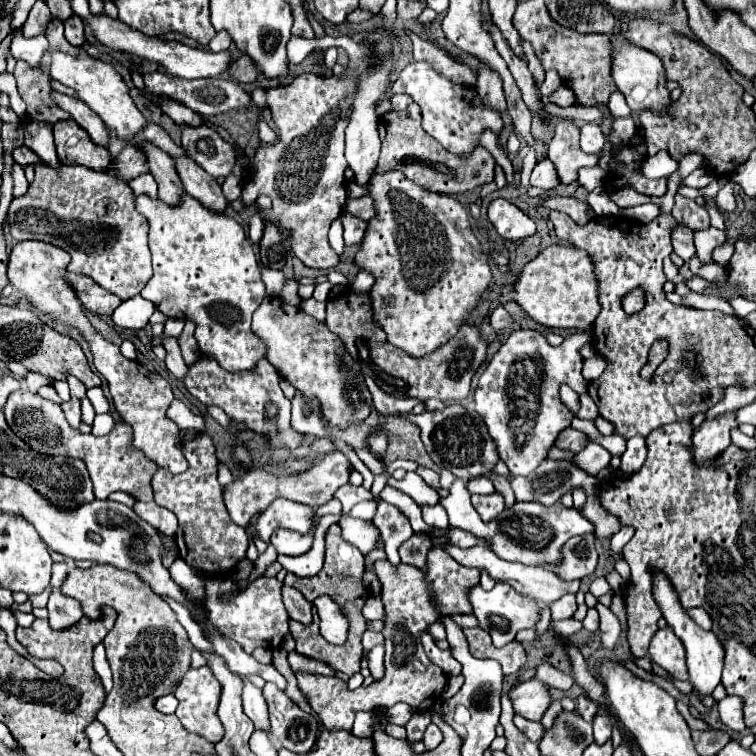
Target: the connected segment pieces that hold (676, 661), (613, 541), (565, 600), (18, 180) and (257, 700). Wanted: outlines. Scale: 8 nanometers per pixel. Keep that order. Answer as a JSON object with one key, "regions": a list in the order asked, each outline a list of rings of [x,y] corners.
{"regions":[[[[670,626],[656,630],[650,642],[650,658],[666,672],[670,672],[676,680],[688,680],[686,650]]],[[[624,526],[624,528],[620,528],[612,538],[610,538],[610,546],[614,548],[614,550],[622,550],[626,544],[628,544],[628,540],[634,536],[634,528],[630,528],[630,526]]],[[[564,594],[560,600],[550,604],[550,610],[552,610],[552,620],[570,618],[576,612],[576,598],[574,598],[574,594]]],[[[14,166],[12,176],[14,176],[14,196],[24,196],[28,190],[28,180],[24,176],[22,166]]],[[[244,680],[244,714],[254,722],[256,730],[270,732],[270,716],[268,716],[268,704],[262,696],[262,690],[252,686],[248,680]]]]}

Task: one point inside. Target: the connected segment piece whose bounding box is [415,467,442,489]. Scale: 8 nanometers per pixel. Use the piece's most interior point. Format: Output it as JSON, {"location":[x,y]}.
{"location":[432,478]}

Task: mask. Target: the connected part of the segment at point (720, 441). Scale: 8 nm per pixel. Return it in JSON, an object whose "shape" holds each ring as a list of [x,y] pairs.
{"shape":[[[736,410],[724,412],[712,420],[704,420],[694,434],[694,460],[698,464],[710,464],[720,456],[726,446],[732,444],[730,432],[738,428]]]}

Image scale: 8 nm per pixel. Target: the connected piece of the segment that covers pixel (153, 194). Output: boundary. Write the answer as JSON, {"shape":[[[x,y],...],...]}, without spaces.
{"shape":[[[142,174],[134,180],[130,180],[130,188],[132,188],[134,196],[146,194],[150,198],[158,198],[158,186],[156,186],[156,180],[152,174]]]}

